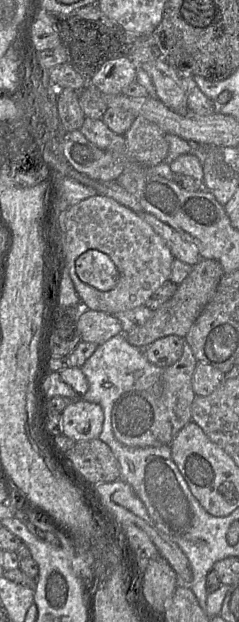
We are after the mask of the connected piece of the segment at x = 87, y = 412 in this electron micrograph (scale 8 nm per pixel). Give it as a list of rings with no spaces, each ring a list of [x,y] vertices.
[[[76,398],[61,412],[61,433],[75,442],[99,439],[103,420],[100,405]]]

